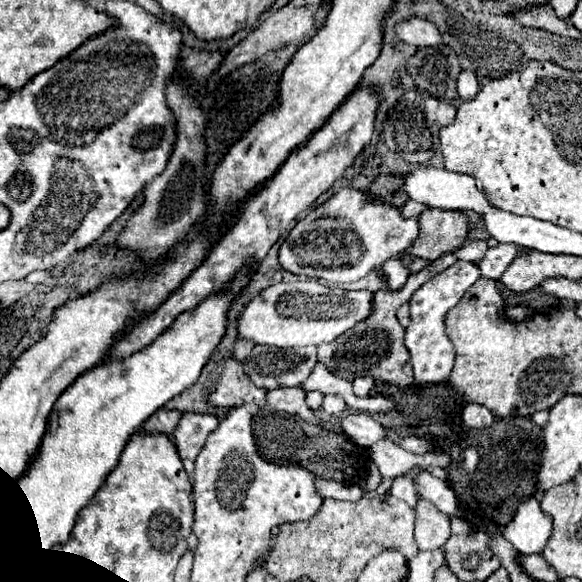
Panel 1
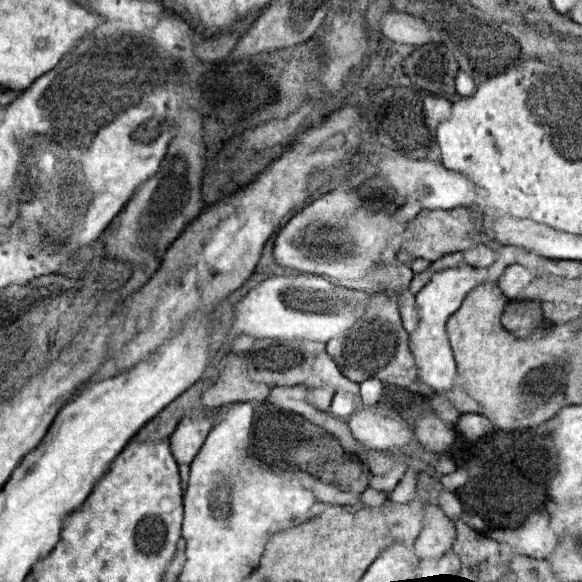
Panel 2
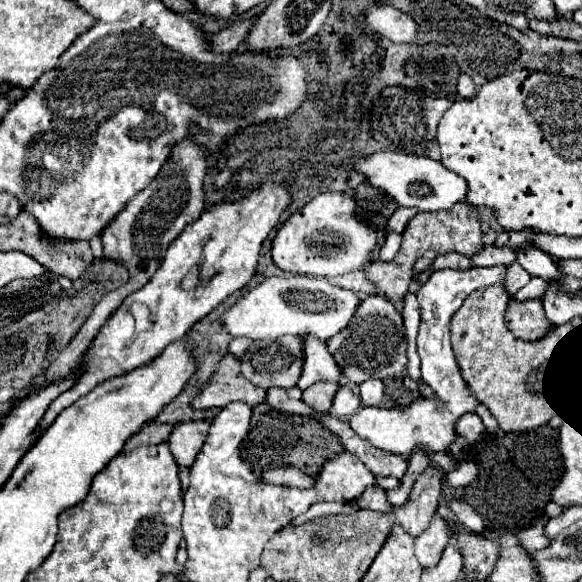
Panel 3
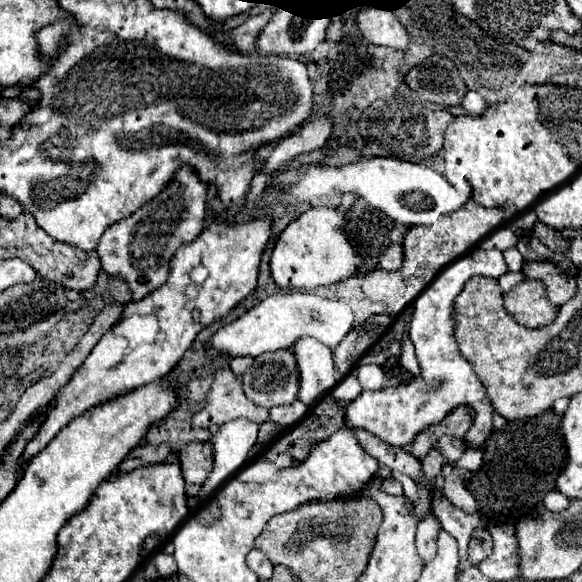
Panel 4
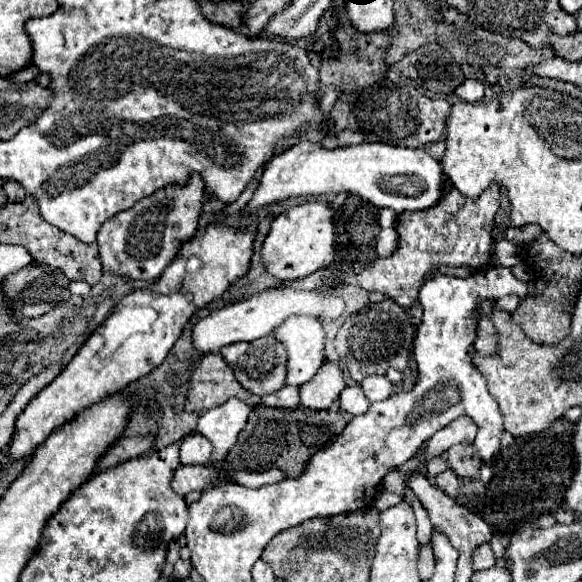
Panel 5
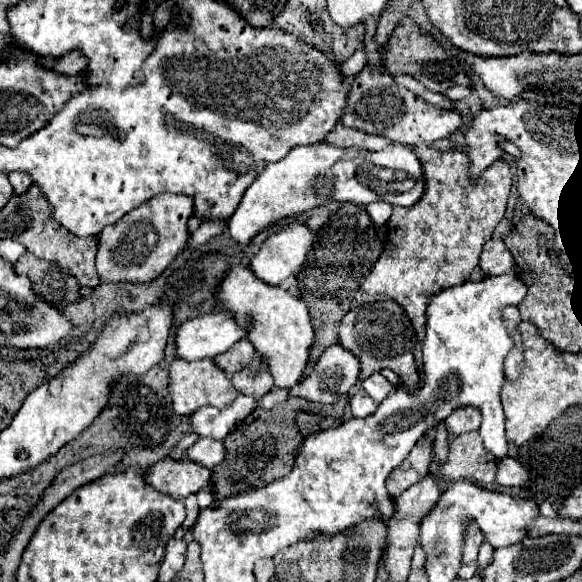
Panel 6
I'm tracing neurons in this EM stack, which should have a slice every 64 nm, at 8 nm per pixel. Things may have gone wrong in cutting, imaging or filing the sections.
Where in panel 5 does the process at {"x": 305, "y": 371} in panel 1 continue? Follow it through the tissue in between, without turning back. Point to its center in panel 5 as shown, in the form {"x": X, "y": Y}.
{"x": 263, "y": 371}

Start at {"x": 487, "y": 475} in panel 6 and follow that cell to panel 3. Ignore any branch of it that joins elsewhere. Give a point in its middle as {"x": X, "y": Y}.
{"x": 446, "y": 460}

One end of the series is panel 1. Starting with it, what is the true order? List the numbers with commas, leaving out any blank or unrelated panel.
1, 2, 3, 4, 5, 6

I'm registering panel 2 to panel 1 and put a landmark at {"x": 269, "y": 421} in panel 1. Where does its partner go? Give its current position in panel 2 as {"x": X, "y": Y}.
{"x": 274, "y": 419}

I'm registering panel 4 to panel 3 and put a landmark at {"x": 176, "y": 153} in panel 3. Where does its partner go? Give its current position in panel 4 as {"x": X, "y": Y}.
{"x": 176, "y": 163}

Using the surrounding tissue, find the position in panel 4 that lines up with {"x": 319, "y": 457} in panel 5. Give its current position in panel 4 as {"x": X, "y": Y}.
{"x": 315, "y": 443}

